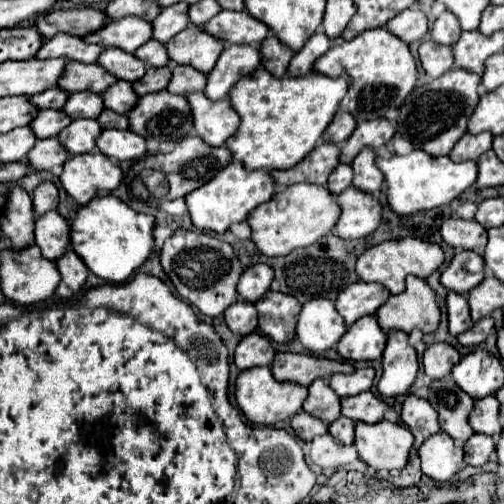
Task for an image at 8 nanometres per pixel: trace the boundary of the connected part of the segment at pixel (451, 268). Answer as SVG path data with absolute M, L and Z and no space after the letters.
M475 251L457 253L441 273L441 283L455 293L469 293L485 277L483 257Z

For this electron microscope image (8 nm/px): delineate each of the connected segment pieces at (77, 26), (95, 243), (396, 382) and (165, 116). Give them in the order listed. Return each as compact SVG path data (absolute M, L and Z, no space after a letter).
M83 5L77 9L59 9L59 11L49 11L45 15L39 15L35 27L43 39L51 39L55 33L85 37L87 33L101 29L109 21L111 19L107 17L105 11Z
M111 193L95 197L85 207L79 207L69 221L69 231L71 249L83 257L87 269L111 283L125 283L153 249L153 217L133 211Z
M403 331L389 333L381 365L383 365L383 375L377 383L377 391L383 397L397 397L407 393L419 369L417 353L407 343L407 333Z
M167 89L141 97L129 113L131 131L145 139L179 141L193 133L191 107L185 95L171 95Z

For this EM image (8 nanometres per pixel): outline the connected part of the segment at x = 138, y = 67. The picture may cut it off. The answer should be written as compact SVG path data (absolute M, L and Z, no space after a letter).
M105 49L97 63L125 81L137 81L147 71L143 61L139 61L133 53L123 53L123 49Z

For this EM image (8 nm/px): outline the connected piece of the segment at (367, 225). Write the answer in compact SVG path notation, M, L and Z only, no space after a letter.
M347 187L337 195L341 217L335 225L335 235L341 239L359 239L371 235L383 221L383 205L369 193Z

